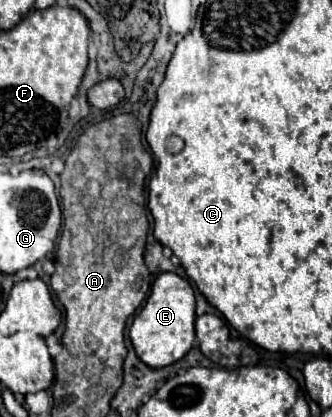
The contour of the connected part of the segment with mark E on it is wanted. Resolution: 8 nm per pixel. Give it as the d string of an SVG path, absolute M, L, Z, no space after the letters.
M174 272L160 274L150 290L150 296L130 326L130 340L142 362L150 368L162 368L178 362L194 344L194 290L188 280Z

